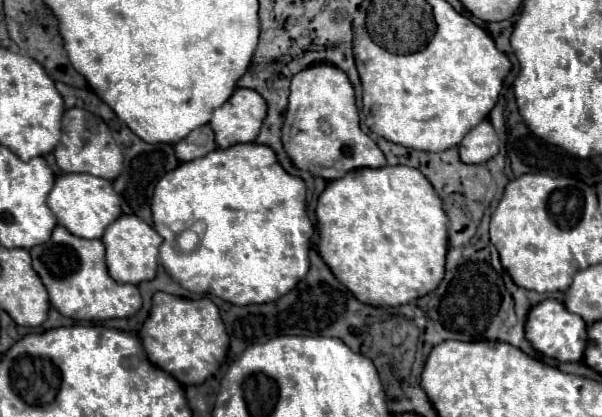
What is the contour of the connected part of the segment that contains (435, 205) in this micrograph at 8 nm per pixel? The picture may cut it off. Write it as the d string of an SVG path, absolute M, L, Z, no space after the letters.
M408 166L358 168L328 182L318 198L318 254L364 304L402 306L432 292L444 278L448 218L422 172Z

